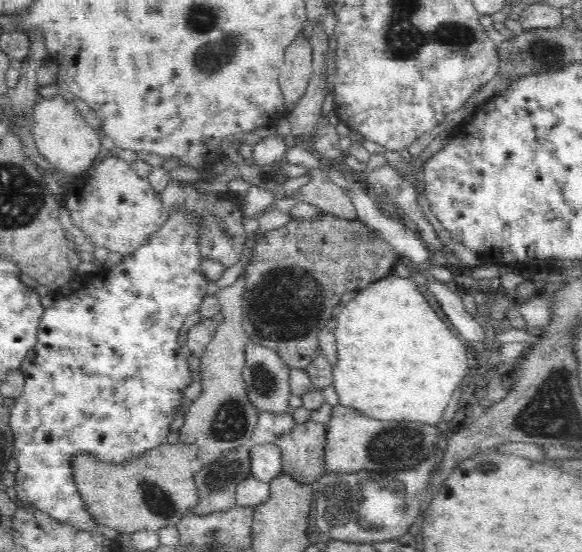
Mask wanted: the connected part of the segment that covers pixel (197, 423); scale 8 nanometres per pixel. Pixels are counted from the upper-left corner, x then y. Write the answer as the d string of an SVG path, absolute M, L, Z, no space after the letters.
M241 274L232 285L220 289L216 295L223 321L217 325L212 341L200 358L202 391L194 401L186 403L188 409L184 413L184 423L178 432L181 443L197 445L197 460L202 466L215 462L234 448L251 448L254 445L251 437L259 418L259 411L248 399L241 374L245 364L244 351L250 345L242 327L242 299L245 289L245 276Z

